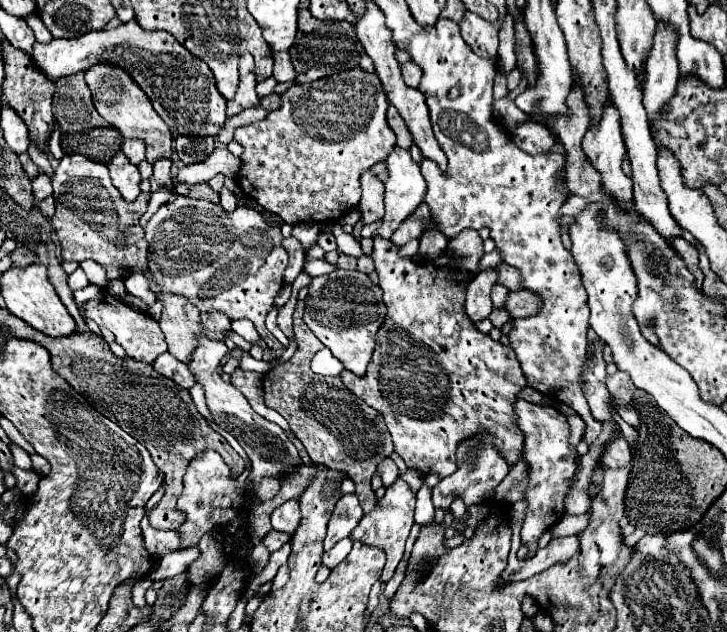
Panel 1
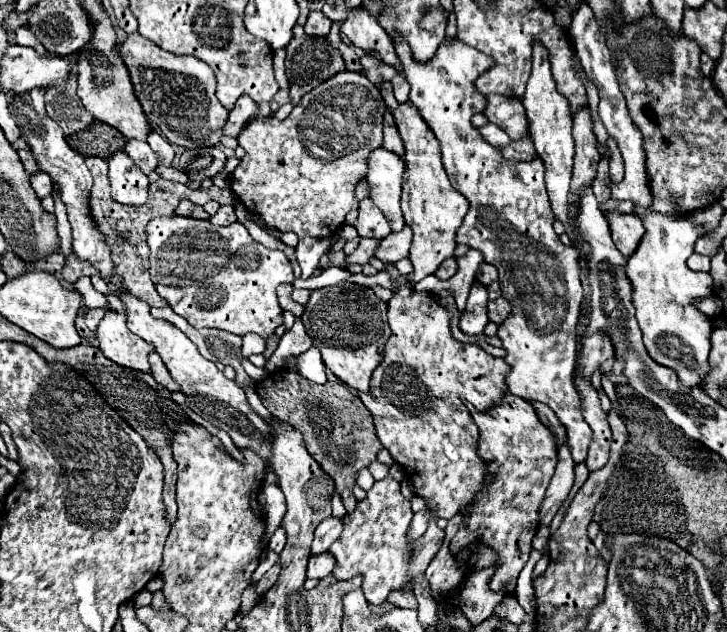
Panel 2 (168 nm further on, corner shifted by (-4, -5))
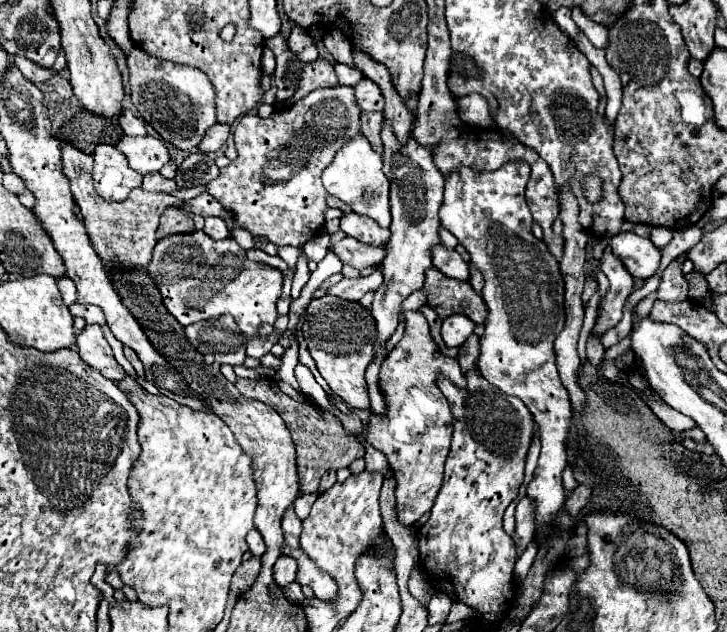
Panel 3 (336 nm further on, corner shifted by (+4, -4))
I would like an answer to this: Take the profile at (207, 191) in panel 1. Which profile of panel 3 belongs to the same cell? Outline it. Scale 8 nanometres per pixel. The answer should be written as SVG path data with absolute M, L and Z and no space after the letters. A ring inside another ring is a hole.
M168 206L162 216L160 216L160 226L158 226L158 238L176 234L176 232L194 232L194 222L192 216L176 206Z

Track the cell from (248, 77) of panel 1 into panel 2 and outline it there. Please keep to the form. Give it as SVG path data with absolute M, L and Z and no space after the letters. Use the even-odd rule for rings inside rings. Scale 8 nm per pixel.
M240 97L236 107L230 111L230 117L224 125L224 135L228 137L238 137L242 127L256 115L256 103L250 97Z

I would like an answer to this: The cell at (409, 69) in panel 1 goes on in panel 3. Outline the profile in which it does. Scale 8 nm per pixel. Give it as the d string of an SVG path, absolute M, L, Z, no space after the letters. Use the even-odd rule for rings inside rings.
M364 78L362 82L356 84L356 100L364 112L368 112L368 110L380 110L382 112L384 110L382 90L370 78Z

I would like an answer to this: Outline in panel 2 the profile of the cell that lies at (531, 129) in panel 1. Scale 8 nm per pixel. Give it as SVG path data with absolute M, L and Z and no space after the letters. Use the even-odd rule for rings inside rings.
M486 95L486 109L482 111L486 119L494 125L498 125L502 131L510 135L510 139L522 139L528 137L528 121L526 113L522 109L522 103L518 99L508 99L500 95Z

